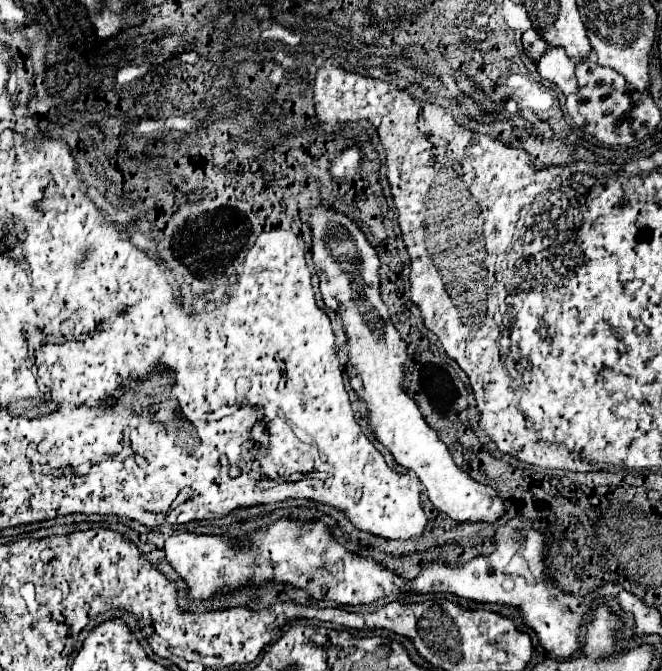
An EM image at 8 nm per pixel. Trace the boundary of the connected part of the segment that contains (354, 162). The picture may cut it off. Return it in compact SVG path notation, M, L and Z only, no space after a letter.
M349 147L337 159L331 163L331 175L335 179L355 179L359 175L359 165L361 165L361 151L359 147Z

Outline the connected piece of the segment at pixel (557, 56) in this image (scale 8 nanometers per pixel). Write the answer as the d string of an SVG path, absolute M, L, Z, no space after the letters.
M549 47L537 63L537 71L545 81L551 81L563 95L577 93L577 79L575 79L575 63L567 57L563 49Z

